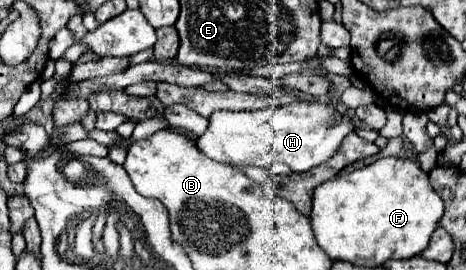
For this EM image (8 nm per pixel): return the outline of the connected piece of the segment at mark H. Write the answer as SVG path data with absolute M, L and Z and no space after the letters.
M309 99L261 111L215 111L215 115L209 117L207 131L199 137L197 147L209 159L227 165L269 167L271 163L281 161L289 165L293 173L305 173L331 159L353 129L349 115L319 103L317 99Z

